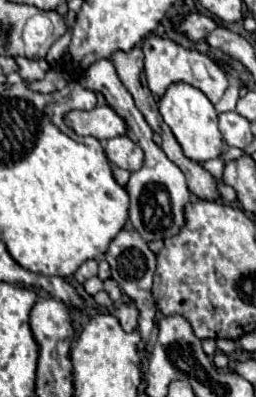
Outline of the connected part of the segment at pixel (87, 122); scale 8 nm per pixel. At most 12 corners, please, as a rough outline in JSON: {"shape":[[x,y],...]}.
{"shape":[[110,106],[66,114],[78,136],[100,142],[124,136],[128,124]]}

